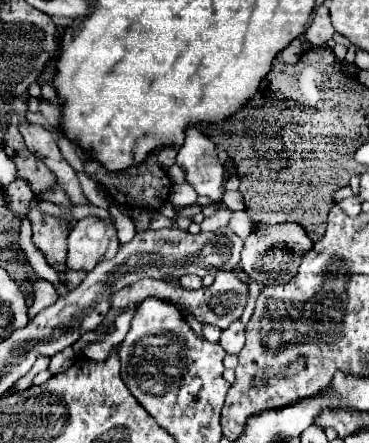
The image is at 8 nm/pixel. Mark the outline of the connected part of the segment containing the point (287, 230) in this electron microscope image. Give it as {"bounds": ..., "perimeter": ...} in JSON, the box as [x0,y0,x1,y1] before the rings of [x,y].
{"bounds":[240,223,312,287],"perimeter":[[[280,223],[274,227],[266,227],[260,231],[252,231],[244,241],[240,269],[250,277],[250,281],[270,287],[274,283],[290,283],[290,279],[298,273],[300,257],[310,251],[312,241],[306,231],[296,223]]]}

